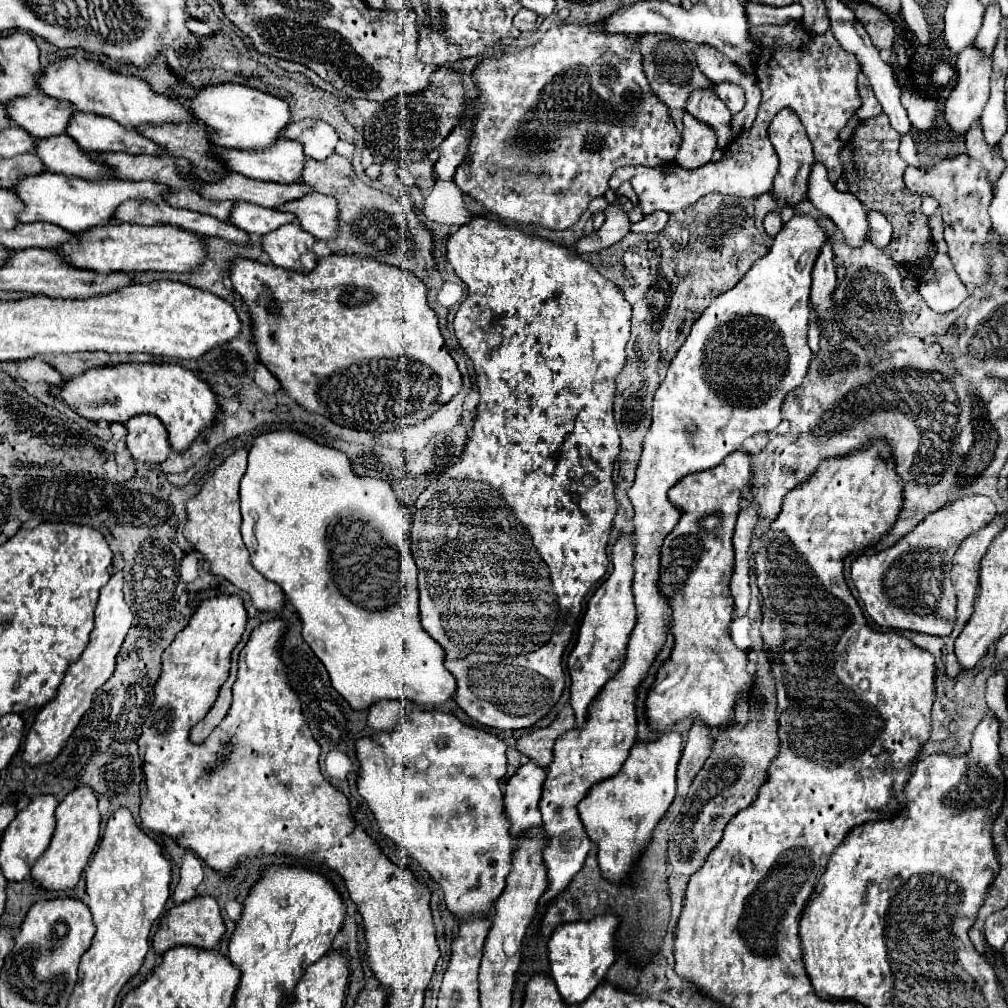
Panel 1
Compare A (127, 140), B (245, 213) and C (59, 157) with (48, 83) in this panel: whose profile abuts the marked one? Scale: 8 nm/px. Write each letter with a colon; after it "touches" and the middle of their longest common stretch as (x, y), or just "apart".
A: touches (106, 116)
B: apart
C: apart

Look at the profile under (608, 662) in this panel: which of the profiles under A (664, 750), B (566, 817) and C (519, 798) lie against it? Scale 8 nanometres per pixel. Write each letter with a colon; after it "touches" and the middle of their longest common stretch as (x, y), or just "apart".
A: apart
B: touches (629, 636)
C: apart

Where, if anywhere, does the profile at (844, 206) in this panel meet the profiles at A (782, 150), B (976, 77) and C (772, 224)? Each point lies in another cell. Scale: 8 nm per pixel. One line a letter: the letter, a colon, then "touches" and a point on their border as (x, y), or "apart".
A: touches (807, 180)
B: apart
C: apart

